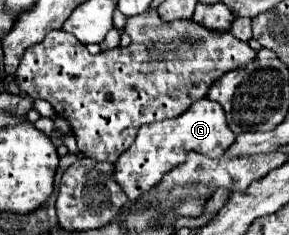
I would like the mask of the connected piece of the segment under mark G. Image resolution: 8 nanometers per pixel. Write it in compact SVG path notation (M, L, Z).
M202 97L190 105L182 115L174 119L156 121L150 125L142 125L138 129L136 141L120 155L116 161L116 181L124 187L130 201L136 201L144 191L152 189L162 173L170 171L178 163L178 151L198 151L208 157L220 157L232 143L236 135L226 125L224 109L216 101Z

